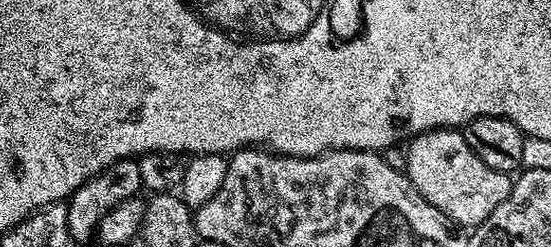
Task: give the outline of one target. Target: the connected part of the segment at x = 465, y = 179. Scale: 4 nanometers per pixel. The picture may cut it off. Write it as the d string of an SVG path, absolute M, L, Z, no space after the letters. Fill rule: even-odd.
M438 127L435 131L426 131L409 140L405 148L407 153L406 176L416 185L416 189L440 213L444 213L451 224L459 228L473 229L487 219L508 197L511 176L495 167L484 165L480 157L468 145L465 134L453 127Z

